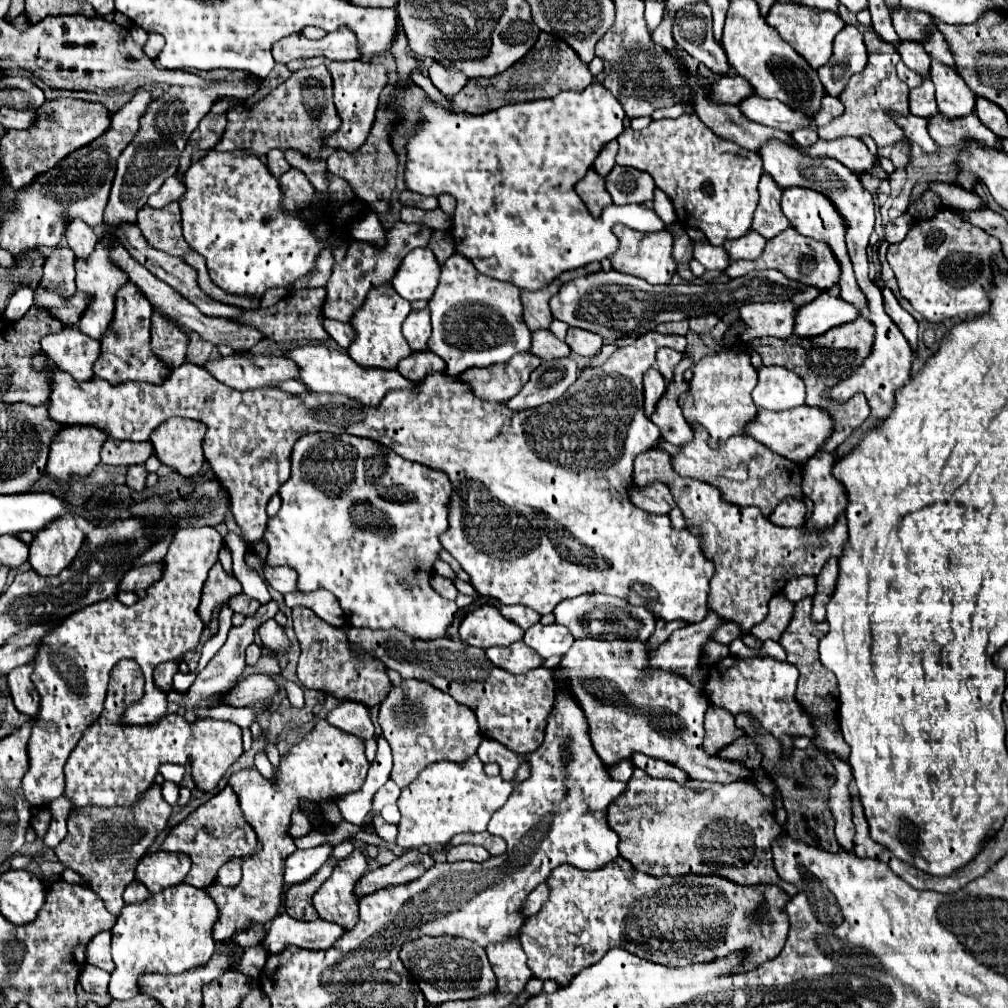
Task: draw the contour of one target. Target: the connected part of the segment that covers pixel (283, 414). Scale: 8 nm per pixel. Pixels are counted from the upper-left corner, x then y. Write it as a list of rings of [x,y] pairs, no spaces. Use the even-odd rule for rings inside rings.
[[[647,332],[631,346],[617,348],[603,366],[585,368],[561,400],[529,408],[525,412],[509,412],[505,404],[477,400],[467,384],[461,384],[461,380],[443,372],[429,374],[425,380],[415,384],[413,390],[405,388],[387,392],[381,404],[369,408],[365,404],[357,404],[357,400],[349,396],[315,392],[293,396],[279,388],[241,392],[217,382],[203,366],[191,362],[173,370],[159,386],[147,382],[111,386],[101,378],[77,382],[67,372],[61,372],[41,350],[33,354],[33,368],[49,372],[51,392],[47,412],[49,418],[63,426],[93,424],[117,440],[143,442],[149,440],[149,434],[161,422],[173,416],[203,422],[207,426],[203,440],[205,460],[229,490],[231,512],[247,542],[261,540],[265,532],[265,524],[269,522],[267,502],[291,476],[293,444],[309,432],[347,432],[351,436],[375,440],[405,460],[425,464],[449,476],[453,496],[449,500],[449,528],[441,534],[441,546],[469,574],[469,582],[477,594],[497,598],[501,604],[523,604],[539,614],[549,614],[565,598],[599,592],[623,598],[633,606],[643,604],[657,618],[667,622],[699,622],[709,610],[709,580],[715,566],[705,560],[701,542],[695,534],[687,528],[681,532],[673,530],[669,516],[641,512],[627,496],[627,488],[633,484],[631,474],[635,456],[649,450],[661,436],[659,428],[645,416],[641,382],[643,374],[655,364],[655,352],[665,346],[683,352],[687,340],[685,336]],[[591,380],[599,380],[597,390],[587,390],[587,382]],[[525,462],[533,464],[533,468],[527,470]]]

